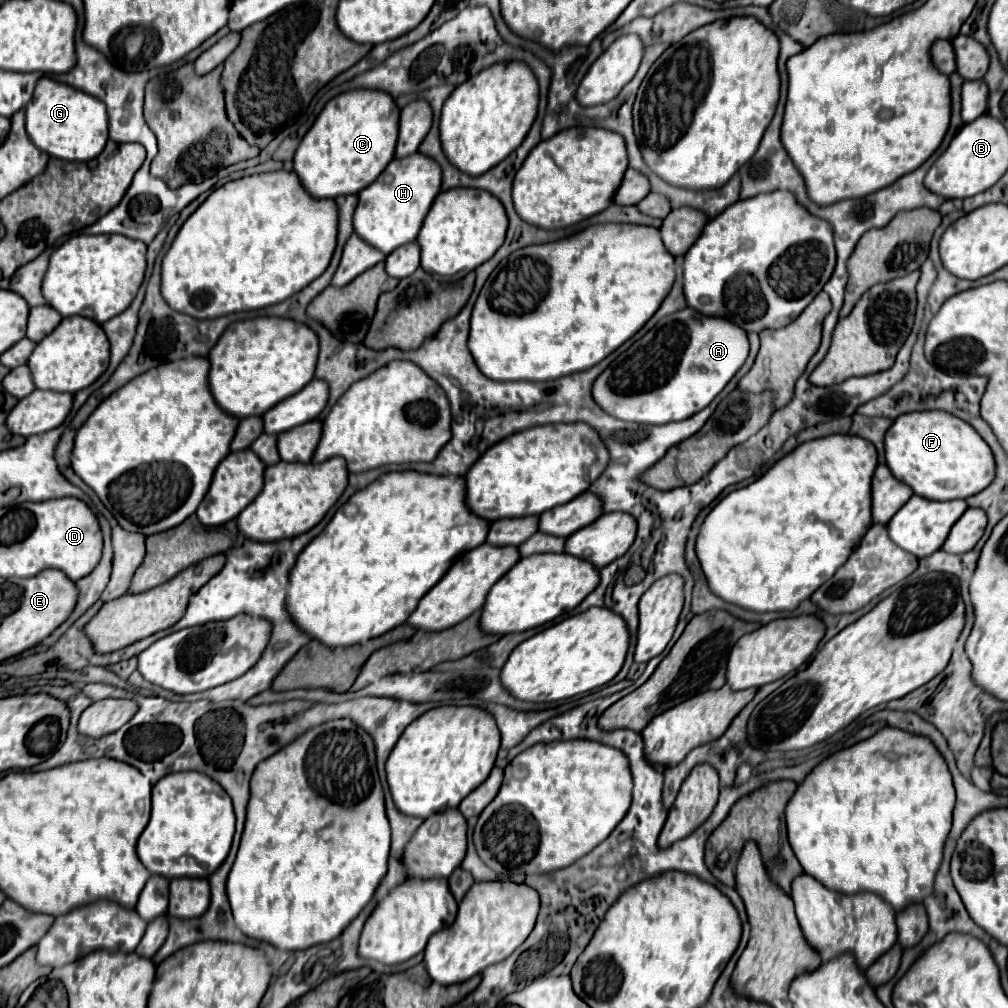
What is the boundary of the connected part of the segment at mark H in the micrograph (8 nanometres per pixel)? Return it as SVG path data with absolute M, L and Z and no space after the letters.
M414 152L406 158L394 158L386 170L366 188L362 190L358 208L354 212L354 230L368 244L376 246L384 254L390 254L398 246L416 240L422 222L440 192L442 170L434 164L432 158Z

